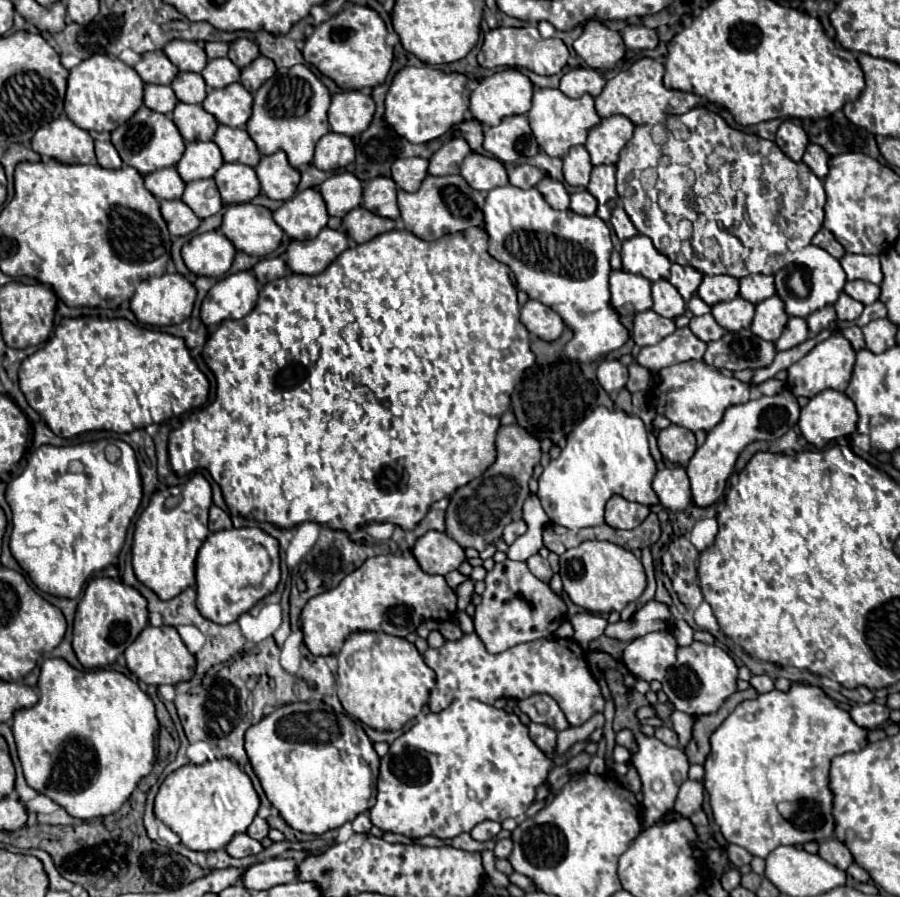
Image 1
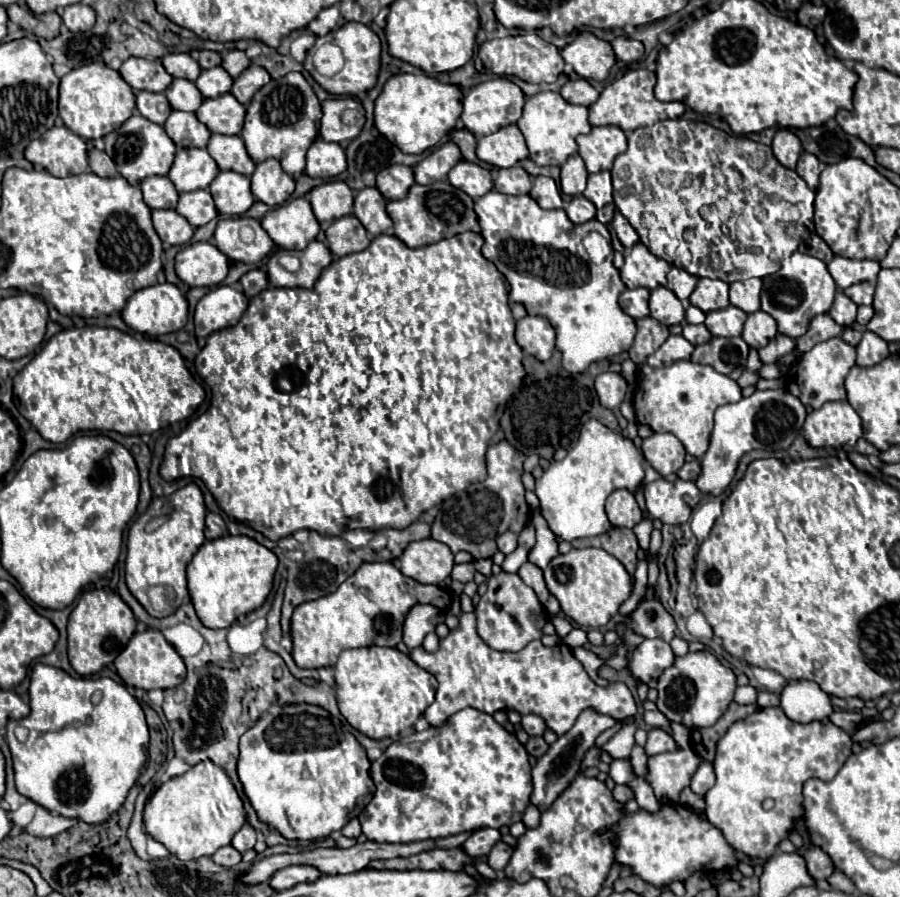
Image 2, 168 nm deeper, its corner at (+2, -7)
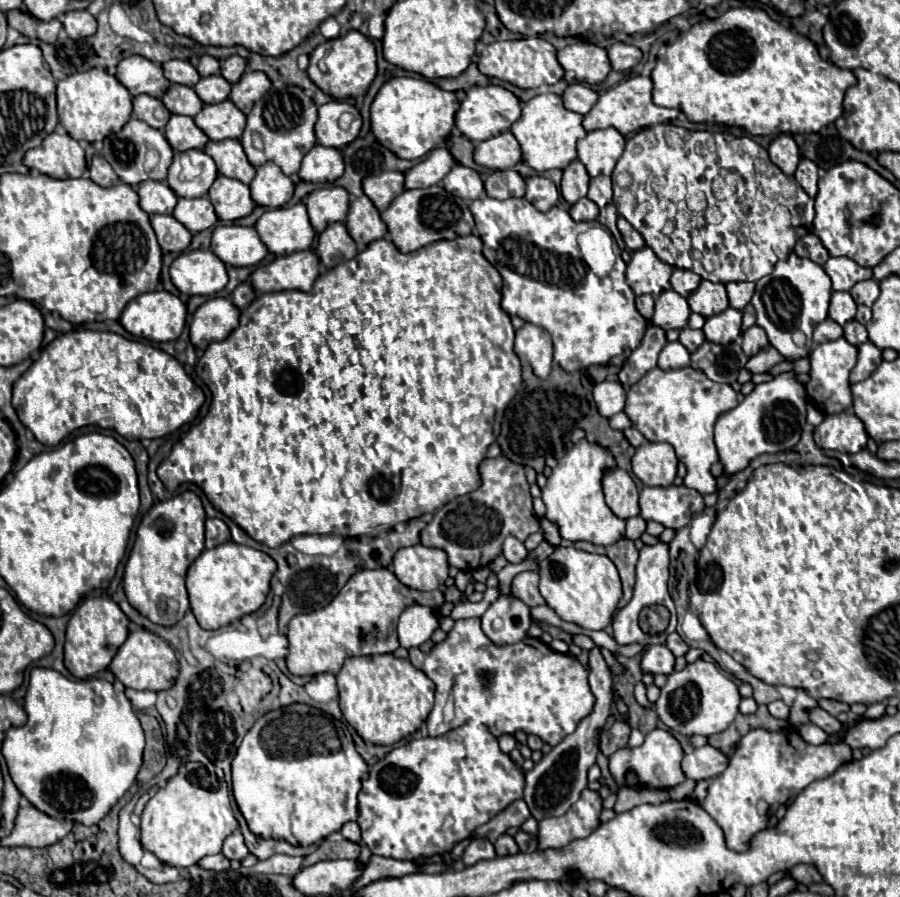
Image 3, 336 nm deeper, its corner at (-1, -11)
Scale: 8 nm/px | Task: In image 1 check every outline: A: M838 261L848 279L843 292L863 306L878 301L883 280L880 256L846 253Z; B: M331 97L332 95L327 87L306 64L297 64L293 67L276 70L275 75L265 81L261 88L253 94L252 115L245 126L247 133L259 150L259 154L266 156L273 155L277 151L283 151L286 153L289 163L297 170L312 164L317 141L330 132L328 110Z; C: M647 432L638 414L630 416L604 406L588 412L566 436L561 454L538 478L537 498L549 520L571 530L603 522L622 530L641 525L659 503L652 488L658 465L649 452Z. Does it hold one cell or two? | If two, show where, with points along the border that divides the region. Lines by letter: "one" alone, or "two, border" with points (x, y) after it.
A: two, border (848, 280), (869, 280), (879, 285)
B: one
C: two, border (651, 508), (641, 502), (628, 500), (618, 493), (614, 494), (605, 503), (604, 521)

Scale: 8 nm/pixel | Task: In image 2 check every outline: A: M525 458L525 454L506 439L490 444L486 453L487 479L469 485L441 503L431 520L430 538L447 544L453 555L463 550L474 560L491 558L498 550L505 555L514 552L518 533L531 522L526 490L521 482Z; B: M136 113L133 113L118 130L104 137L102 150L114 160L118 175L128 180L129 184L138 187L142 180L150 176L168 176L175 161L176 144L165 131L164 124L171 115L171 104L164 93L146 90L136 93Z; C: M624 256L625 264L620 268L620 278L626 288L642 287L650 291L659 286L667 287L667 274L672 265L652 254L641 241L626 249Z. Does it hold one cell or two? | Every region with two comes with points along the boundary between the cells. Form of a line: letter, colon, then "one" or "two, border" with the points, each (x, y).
A: two, border (517, 533), (510, 530), (503, 531), (495, 539), (498, 549)
B: two, border (137, 112), (150, 119), (163, 125)
C: one

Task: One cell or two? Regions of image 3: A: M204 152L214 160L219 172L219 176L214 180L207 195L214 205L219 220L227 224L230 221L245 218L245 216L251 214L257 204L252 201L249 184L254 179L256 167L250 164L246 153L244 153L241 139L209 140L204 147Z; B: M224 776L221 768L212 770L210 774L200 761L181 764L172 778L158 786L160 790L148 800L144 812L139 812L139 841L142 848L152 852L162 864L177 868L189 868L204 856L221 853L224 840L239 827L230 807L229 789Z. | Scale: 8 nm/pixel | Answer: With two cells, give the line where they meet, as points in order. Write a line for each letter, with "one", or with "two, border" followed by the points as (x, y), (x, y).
A: two, border (219, 175), (234, 177), (248, 185)
B: one

